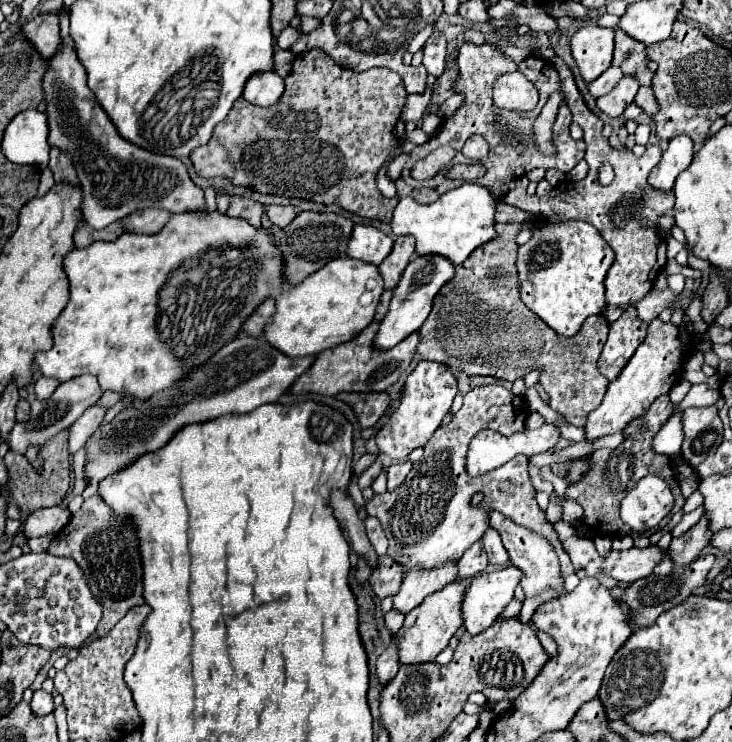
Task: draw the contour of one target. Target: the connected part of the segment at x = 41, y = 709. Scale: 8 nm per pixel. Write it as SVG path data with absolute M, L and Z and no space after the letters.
M43 690L33 692L33 700L31 700L31 710L33 710L33 714L45 716L45 714L53 712L53 708L55 708L55 704L53 704L53 694L43 692Z

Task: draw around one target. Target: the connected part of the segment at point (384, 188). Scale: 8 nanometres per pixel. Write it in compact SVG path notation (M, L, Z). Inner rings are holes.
M390 156L377 175L377 186L385 198L397 197L395 182L390 180L386 174L392 160L393 156Z

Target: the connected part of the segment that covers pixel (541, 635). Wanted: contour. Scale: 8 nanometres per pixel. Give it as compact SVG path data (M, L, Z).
M537 630L537 638L549 656L557 656L557 645L550 635L541 630Z

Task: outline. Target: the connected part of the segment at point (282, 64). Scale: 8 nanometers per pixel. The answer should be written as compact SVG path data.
M275 48L275 60L277 60L277 72L287 78L289 72L291 72L291 66L293 66L293 58L295 54L291 50L281 50L281 48Z

